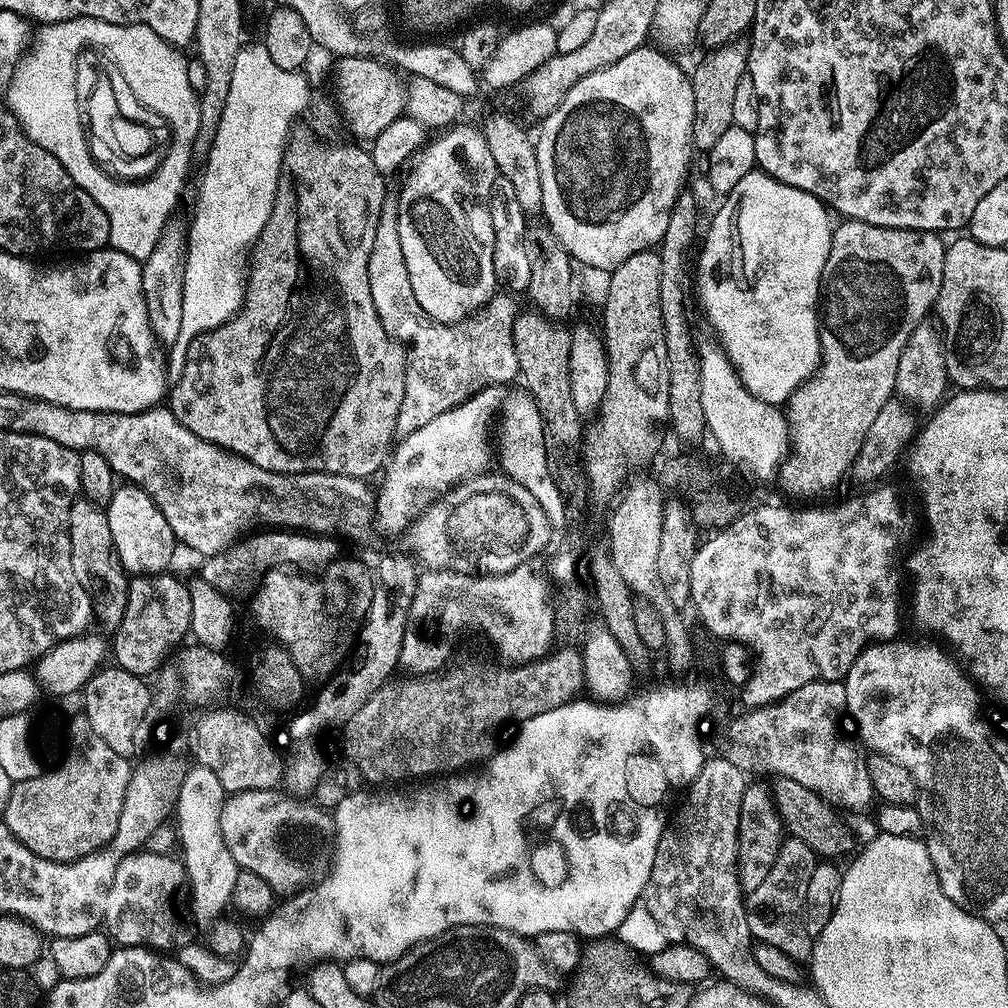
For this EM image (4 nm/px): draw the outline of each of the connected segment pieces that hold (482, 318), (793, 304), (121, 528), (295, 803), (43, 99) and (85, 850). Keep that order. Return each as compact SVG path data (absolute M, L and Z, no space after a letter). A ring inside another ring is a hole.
M385 203L380 215L374 250L370 250L368 273L370 292L380 321L388 335L407 345L406 394L396 419L397 437L414 434L414 430L438 418L438 414L457 407L460 391L471 380L507 385L508 380L515 381L519 377L518 354L514 350L512 333L512 323L518 311L518 305L512 301L515 299L508 294L493 295L482 314L462 324L440 324L429 318L426 310L418 306L418 298L414 298L410 286L410 274L406 274L406 258L402 258L402 242L398 242L395 203Z
M753 170L747 173L744 178L739 179L738 184L719 202L721 202L720 209L713 214L712 225L709 226L708 233L704 236L704 249L700 252L700 266L696 270L698 274L696 282L700 286L700 304L704 307L709 322L716 327L715 339L719 341L724 352L728 355L728 361L736 367L736 373L740 375L744 388L750 390L750 394L762 398L762 402L780 406L792 397L796 388L807 383L808 379L820 367L820 313L818 305L822 300L824 267L826 266L826 258L830 254L834 220L826 205L814 194L810 194L806 190L798 190L794 186L776 180L772 176L767 176L766 173L759 170Z
M128 482L117 487L112 500L106 505L110 534L114 534L114 546L118 550L120 565L129 574L163 572L169 566L172 555L178 549L176 535L170 530L170 522L162 518L162 510L152 501L146 490Z
M267 788L229 795L222 810L222 838L237 868L258 874L258 878L263 878L266 886L270 886L277 897L292 898L297 893L316 888L332 872L336 850L336 822L333 813L321 808L319 804L307 804L296 796L287 796L280 791Z
M79 16L57 24L46 24L39 29L30 53L21 59L6 93L6 99L8 99L6 106L16 116L20 129L35 144L42 146L42 150L50 150L50 154L58 158L66 174L74 178L78 187L86 190L86 194L90 194L90 198L94 198L94 202L102 206L110 222L108 244L117 248L122 254L141 262L148 259L151 252L156 249L157 242L165 235L164 223L173 215L168 208L168 196L183 197L185 195L184 179L188 176L188 163L192 160L192 144L196 144L198 140L198 137L192 133L192 128L202 128L200 98L190 86L188 60L184 55L181 49L173 48L171 44L158 38L154 30L141 24L111 24ZM90 44L105 48L107 54L113 55L113 59L120 64L121 72L124 72L128 81L133 82L136 94L142 100L150 102L152 108L167 113L175 129L158 128L156 122L128 116L118 104L108 68L100 60L96 48ZM72 68L74 70L78 68L82 72L80 76L84 78L84 82L92 86L88 88L88 92L94 92L94 78L96 82L100 80L100 88L102 88L100 92L102 92L102 98L106 100L102 102L102 108L96 108L96 112L90 112L88 108L82 108L82 106L78 108L78 112L75 112Z
M114 760L112 772L104 772L104 790L70 790L58 774L51 776L47 770L41 771L26 782L13 783L2 822L22 846L42 858L61 862L81 860L106 848L114 838L133 771L130 762Z

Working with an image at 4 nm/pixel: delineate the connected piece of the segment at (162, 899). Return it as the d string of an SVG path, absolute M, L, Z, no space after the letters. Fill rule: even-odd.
M135 852L124 856L107 892L107 902L101 908L105 933L119 947L145 947L155 952L180 949L190 940L172 910L170 898L178 882L183 881L183 863L158 854Z

